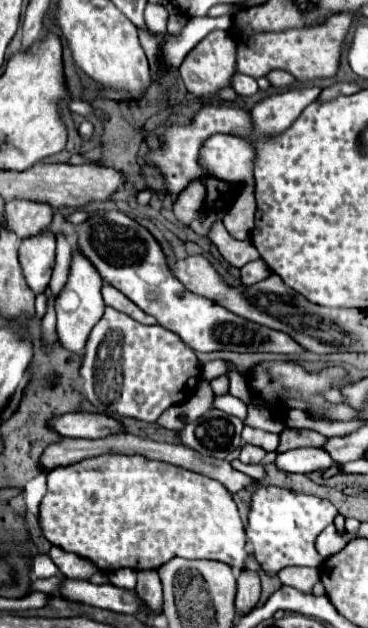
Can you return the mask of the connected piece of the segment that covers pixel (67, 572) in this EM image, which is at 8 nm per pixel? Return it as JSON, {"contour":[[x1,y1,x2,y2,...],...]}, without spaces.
{"contour":[[52,545,48,555,56,563,56,567,62,571,62,575,68,579,90,579,98,571,98,567,90,559,84,559,76,553,68,553,56,545]]}

